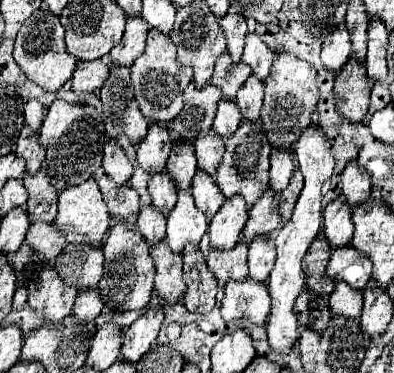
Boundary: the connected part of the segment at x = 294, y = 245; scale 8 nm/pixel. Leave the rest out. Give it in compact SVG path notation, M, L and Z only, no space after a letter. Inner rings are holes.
M306 128L300 140L294 144L296 158L300 162L300 172L304 176L304 188L298 196L296 208L292 218L282 226L278 232L274 244L276 244L276 266L268 278L268 292L272 298L272 310L268 316L268 344L270 352L280 352L280 354L290 354L298 340L298 324L294 316L294 300L298 294L304 290L304 272L302 272L302 258L312 244L312 240L318 236L320 230L320 214L322 214L322 198L330 190L330 176L334 170L334 158L328 150L328 140L326 136L316 130L316 128Z

